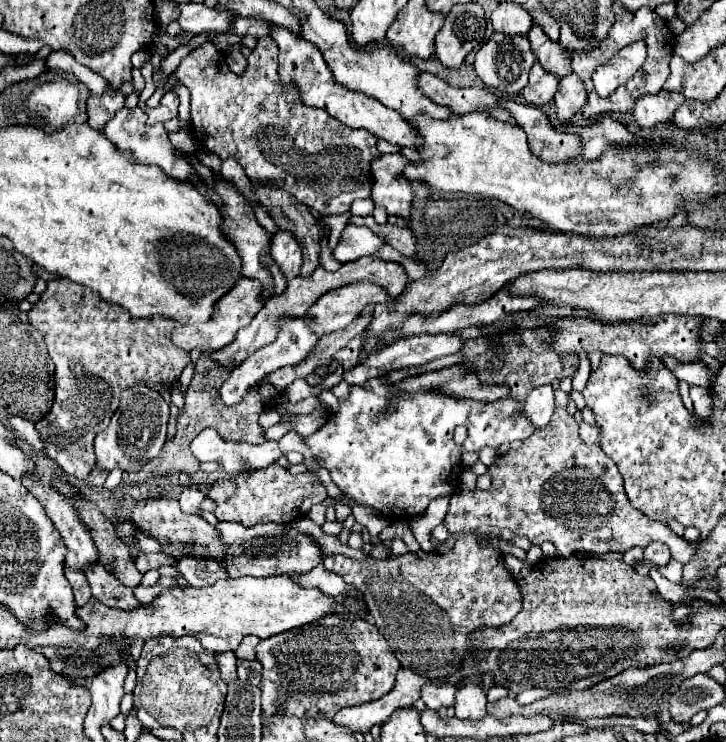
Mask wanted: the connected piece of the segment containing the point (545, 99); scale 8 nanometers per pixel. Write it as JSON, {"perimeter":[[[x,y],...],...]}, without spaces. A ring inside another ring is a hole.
{"perimeter":[[[536,62],[530,70],[530,80],[528,80],[526,88],[522,90],[526,102],[532,106],[544,106],[544,104],[552,102],[556,90],[558,90],[558,78],[552,76],[550,72],[546,72]]]}

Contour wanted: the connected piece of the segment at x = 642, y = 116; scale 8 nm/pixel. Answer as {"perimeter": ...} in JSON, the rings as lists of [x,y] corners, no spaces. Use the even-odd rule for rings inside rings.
{"perimeter":[[[658,92],[654,96],[642,96],[636,100],[634,106],[634,120],[642,128],[652,128],[658,124],[672,122],[672,116],[680,104],[684,104],[686,98],[678,92]]]}

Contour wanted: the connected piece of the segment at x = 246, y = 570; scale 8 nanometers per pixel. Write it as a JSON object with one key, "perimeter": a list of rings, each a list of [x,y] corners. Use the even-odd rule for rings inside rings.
{"perimeter":[[[220,522],[216,528],[222,534],[224,544],[232,558],[244,554],[248,556],[248,560],[240,560],[240,564],[226,564],[232,578],[240,578],[246,574],[266,578],[266,576],[278,576],[288,572],[308,572],[322,560],[322,552],[314,544],[314,540],[310,540],[302,532],[294,532],[286,528],[284,524],[258,524],[246,528],[238,522]]]}

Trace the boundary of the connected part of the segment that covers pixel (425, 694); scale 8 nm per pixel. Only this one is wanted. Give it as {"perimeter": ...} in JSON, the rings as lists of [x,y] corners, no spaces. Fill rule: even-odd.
{"perimeter":[[[430,682],[430,684],[424,684],[424,688],[420,690],[424,704],[432,710],[454,706],[454,694],[456,694],[454,684],[434,684],[434,682]]]}

